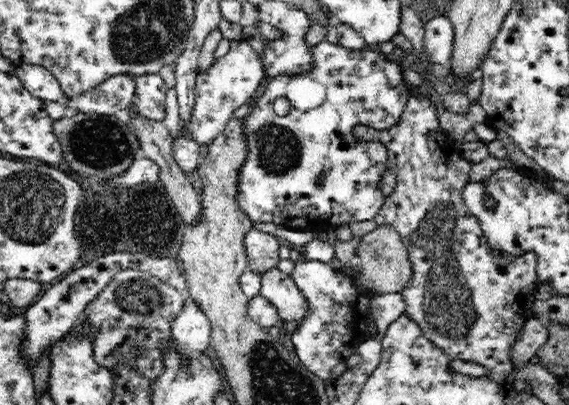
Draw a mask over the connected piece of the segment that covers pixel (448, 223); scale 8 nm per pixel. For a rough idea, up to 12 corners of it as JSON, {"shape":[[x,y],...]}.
{"shape":[[430,96],[381,142],[413,274],[403,313],[506,384],[538,256],[489,249]]}

